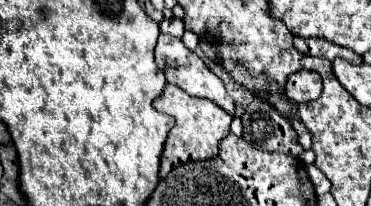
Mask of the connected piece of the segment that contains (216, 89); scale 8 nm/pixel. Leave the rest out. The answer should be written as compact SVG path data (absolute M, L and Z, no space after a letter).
M160 34L158 38L158 44L156 44L156 64L158 68L164 72L166 76L166 82L170 84L176 84L178 88L182 88L184 92L188 92L190 96L198 96L198 98L206 98L206 100L212 100L214 104L222 106L222 110L226 110L230 116L234 116L234 100L228 96L226 88L224 88L224 82L204 64L204 60L188 50L182 40L174 38L174 36L166 36L166 34Z

